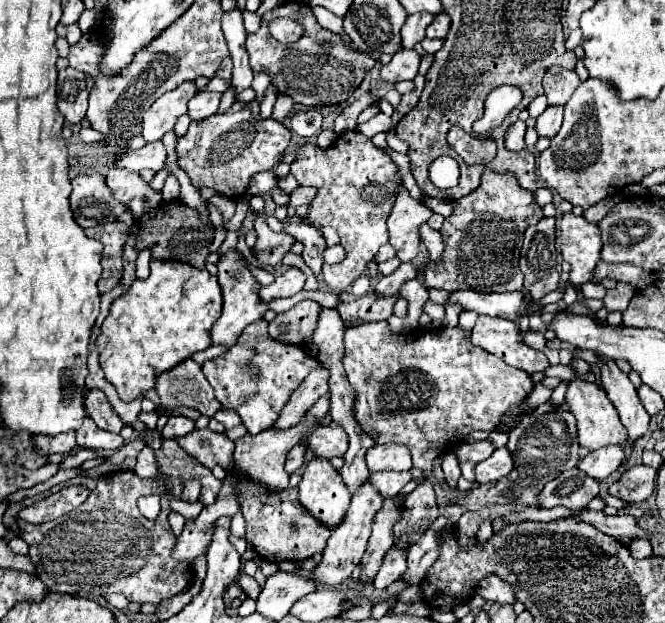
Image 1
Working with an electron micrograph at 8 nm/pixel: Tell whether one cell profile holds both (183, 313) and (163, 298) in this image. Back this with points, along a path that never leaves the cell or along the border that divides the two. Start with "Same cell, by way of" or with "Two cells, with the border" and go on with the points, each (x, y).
Same cell, by way of (174, 321)

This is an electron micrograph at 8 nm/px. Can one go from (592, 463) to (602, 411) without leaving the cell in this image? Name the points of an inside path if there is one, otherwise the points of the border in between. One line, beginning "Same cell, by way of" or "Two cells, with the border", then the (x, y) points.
Two cells, with the border (591, 451), (603, 448), (603, 446), (620, 444), (623, 445), (623, 448), (625, 449), (625, 460)

